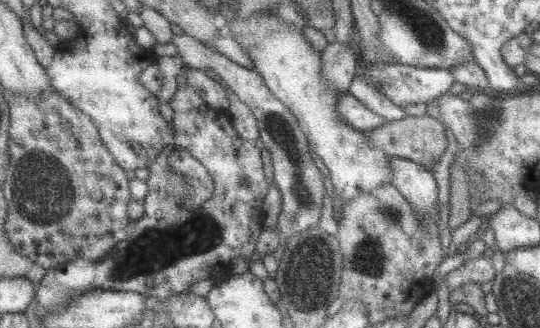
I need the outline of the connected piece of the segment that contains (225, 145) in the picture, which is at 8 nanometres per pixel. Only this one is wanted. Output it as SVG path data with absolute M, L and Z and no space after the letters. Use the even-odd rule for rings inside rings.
M188 82L180 85L170 105L174 112L172 124L176 134L175 145L168 146L157 157L155 163L149 166L150 176L146 181L148 194L142 201L143 216L130 220L131 226L127 240L124 240L103 262L90 264L84 260L78 264L60 265L54 269L48 269L46 276L39 283L36 295L38 304L44 308L45 312L62 311L72 297L94 289L140 292L146 297L157 296L160 301L165 302L166 298L170 298L172 294L191 292L192 286L198 280L217 277L219 272L230 268L236 258L257 259L257 245L265 230L262 224L262 206L270 188L268 178L264 174L260 148L256 148L255 142L240 138L240 134L234 132L230 114L224 112L224 109L210 107L202 94ZM183 149L206 168L215 185L215 192L211 198L194 209L181 208L188 187L184 178L174 172L168 164L168 158L172 156L173 151Z

